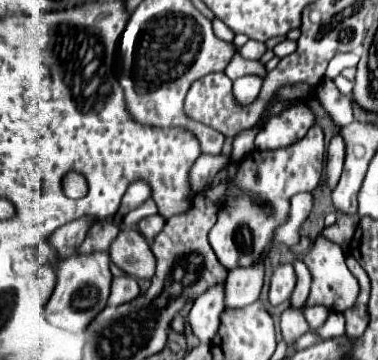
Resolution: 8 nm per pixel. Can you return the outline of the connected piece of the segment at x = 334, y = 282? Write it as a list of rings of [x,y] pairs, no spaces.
[[[319,235],[315,239],[315,243],[309,247],[309,251],[303,257],[307,269],[311,271],[311,291],[307,297],[307,305],[323,305],[327,309],[333,307],[333,311],[345,311],[349,307],[353,307],[353,299],[357,299],[357,279],[351,275],[351,271],[345,265],[345,255],[341,251],[341,247],[333,241],[329,241],[327,237]]]

